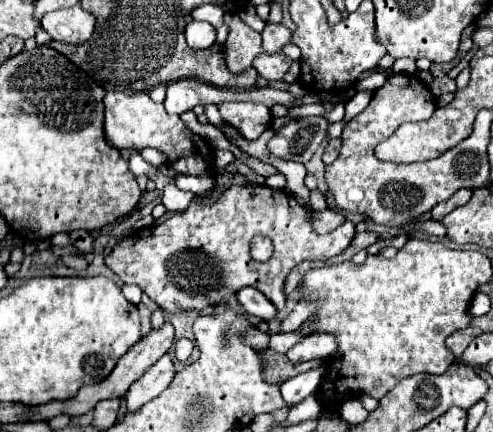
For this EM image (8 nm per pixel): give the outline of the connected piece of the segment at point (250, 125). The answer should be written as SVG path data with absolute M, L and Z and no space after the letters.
M222 103L218 111L220 117L236 127L248 141L256 141L272 123L270 109L262 103Z

